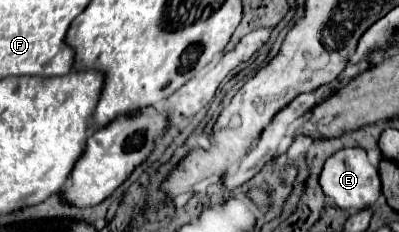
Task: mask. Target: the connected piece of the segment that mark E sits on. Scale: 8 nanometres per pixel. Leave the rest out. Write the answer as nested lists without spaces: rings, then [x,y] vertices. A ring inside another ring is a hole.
[[[351,147],[351,149],[341,149],[335,155],[331,155],[323,171],[319,175],[319,185],[323,187],[323,193],[331,197],[339,207],[343,209],[363,209],[363,207],[373,207],[375,201],[381,195],[381,179],[379,171],[369,163],[365,149],[361,147]]]

